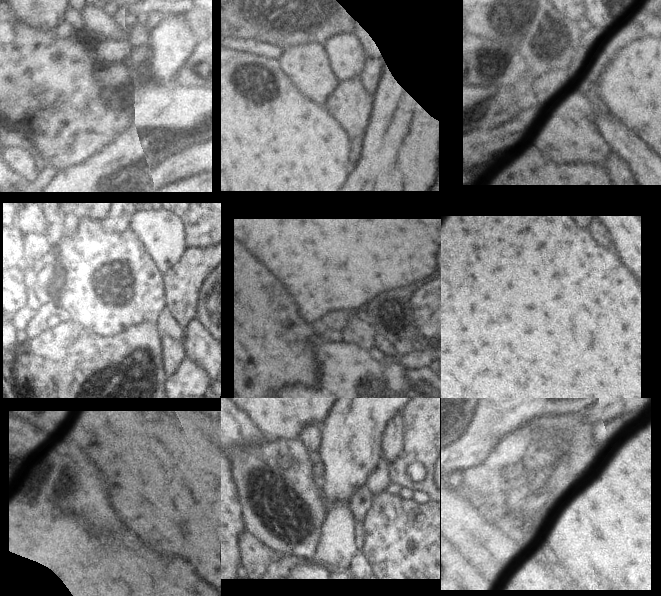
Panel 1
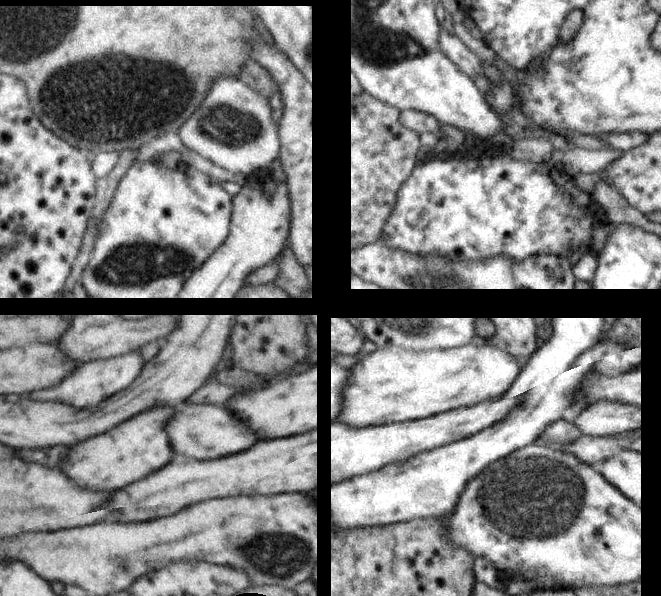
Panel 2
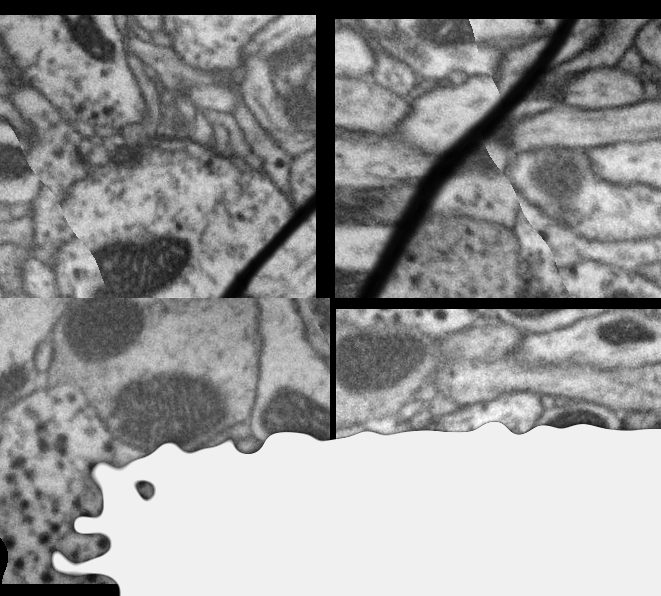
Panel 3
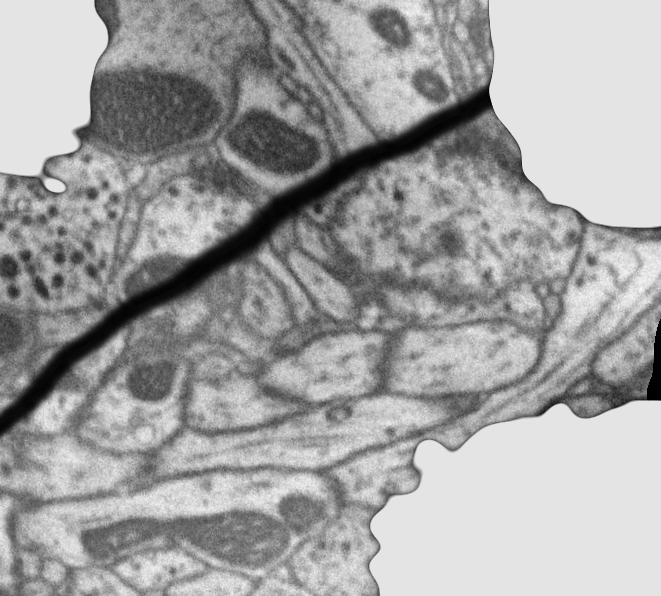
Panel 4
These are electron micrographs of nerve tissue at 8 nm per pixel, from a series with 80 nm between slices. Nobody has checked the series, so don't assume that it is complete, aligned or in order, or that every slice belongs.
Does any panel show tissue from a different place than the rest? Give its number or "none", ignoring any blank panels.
1

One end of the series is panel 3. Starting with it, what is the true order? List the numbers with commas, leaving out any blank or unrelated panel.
3, 4, 2

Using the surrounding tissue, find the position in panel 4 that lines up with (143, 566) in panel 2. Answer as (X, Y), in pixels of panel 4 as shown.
(115, 543)

